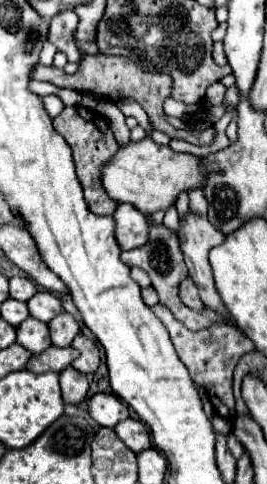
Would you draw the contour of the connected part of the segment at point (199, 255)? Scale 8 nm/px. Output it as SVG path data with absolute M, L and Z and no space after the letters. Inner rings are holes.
M189 212L185 218L179 220L177 236L181 242L185 264L189 268L189 276L195 282L195 286L199 288L199 296L201 296L203 304L213 308L215 312L219 312L221 316L225 316L229 320L229 312L223 308L223 302L215 290L215 282L213 282L209 258L207 258L209 250L213 246L219 246L225 240L223 232L213 228L213 224L209 224L207 216Z

